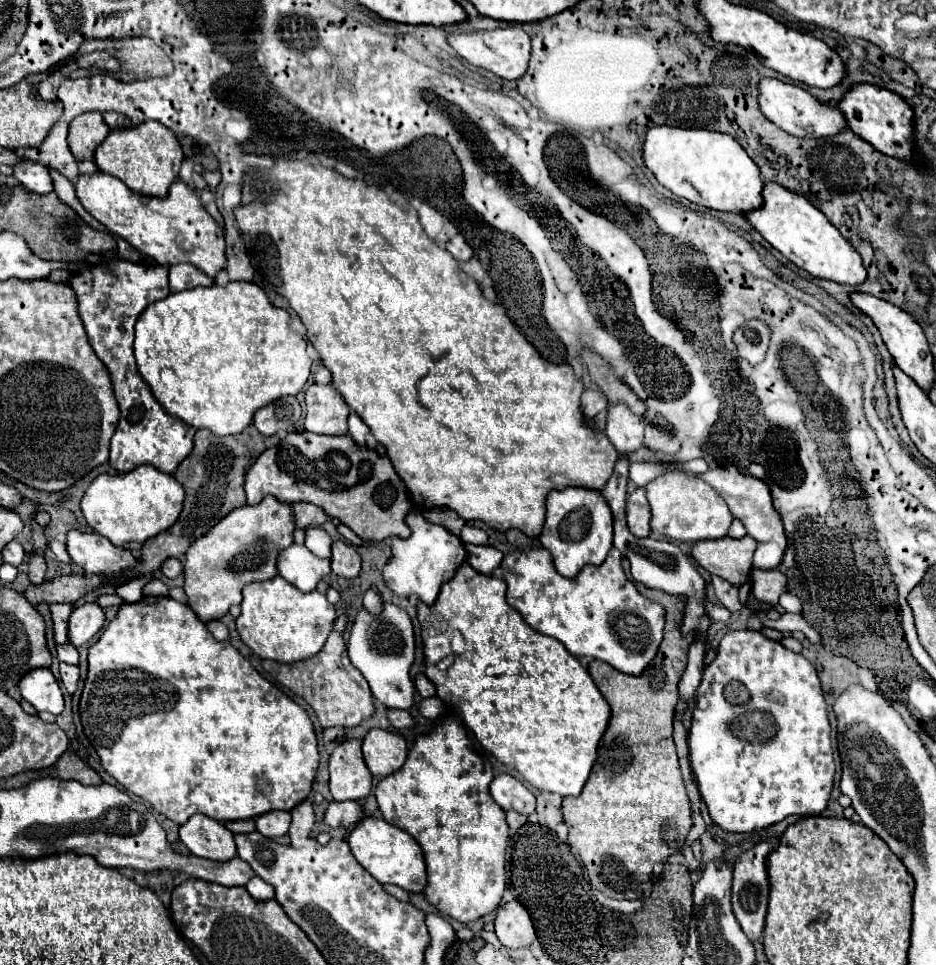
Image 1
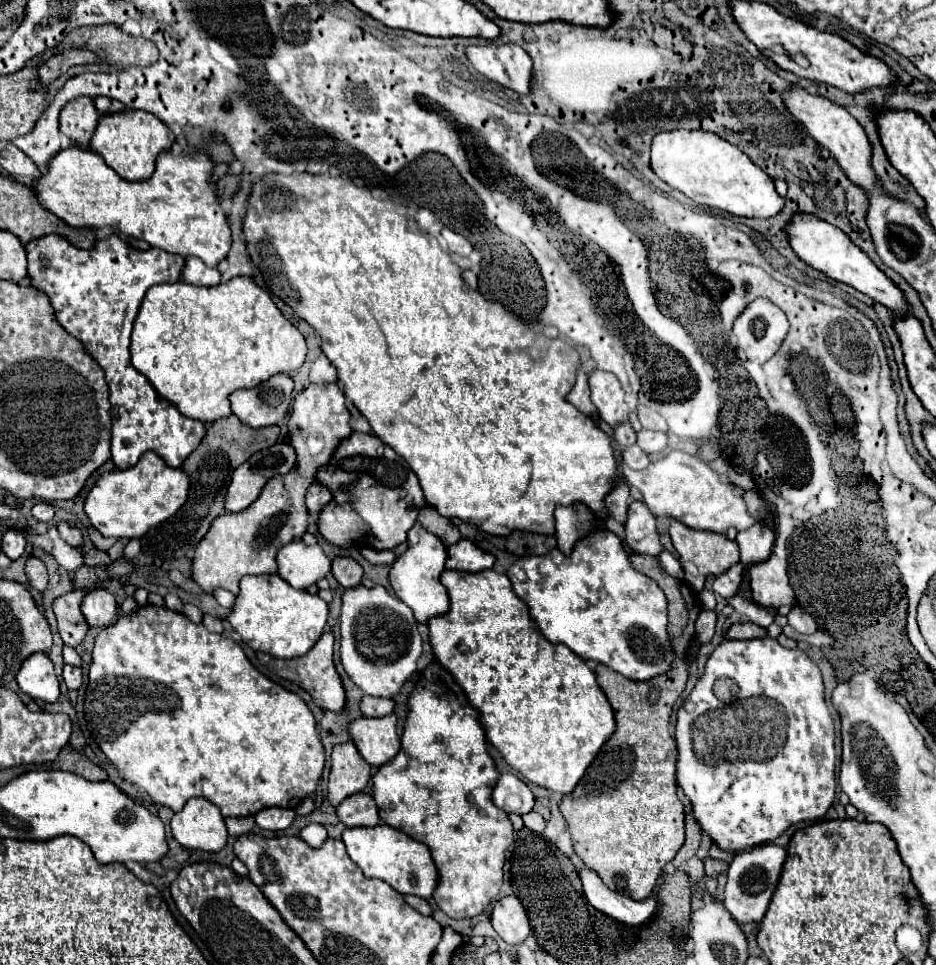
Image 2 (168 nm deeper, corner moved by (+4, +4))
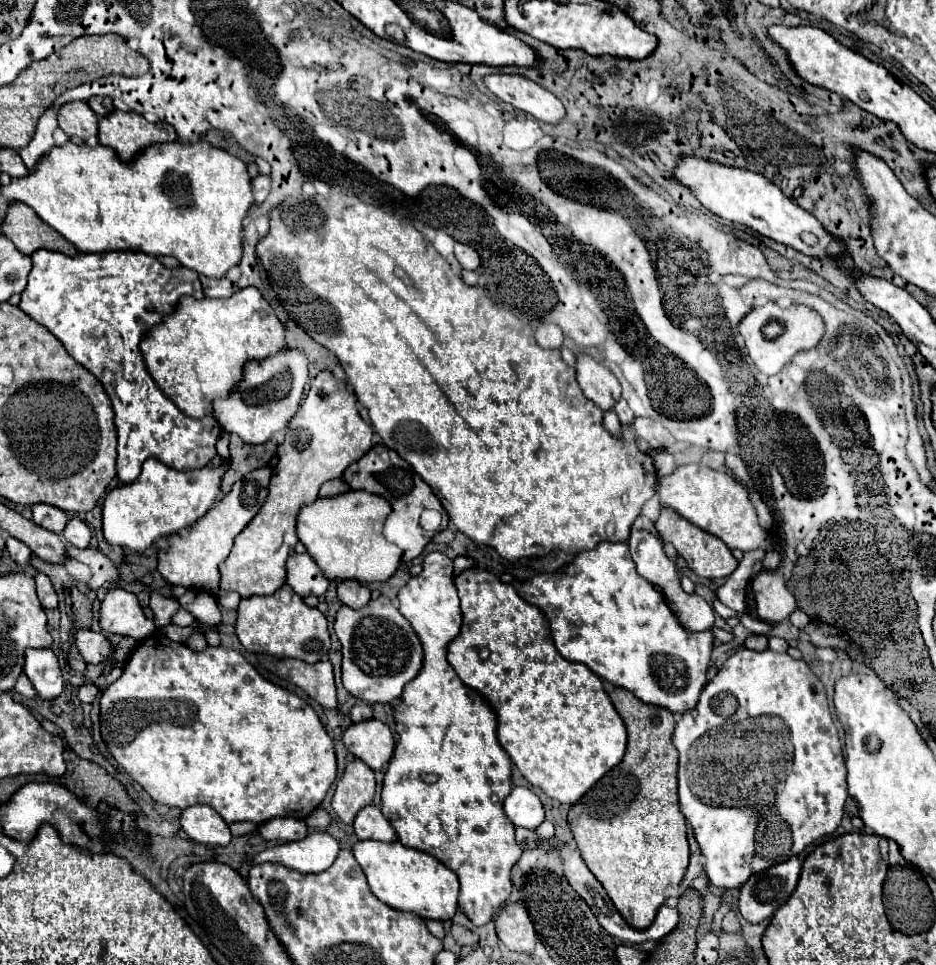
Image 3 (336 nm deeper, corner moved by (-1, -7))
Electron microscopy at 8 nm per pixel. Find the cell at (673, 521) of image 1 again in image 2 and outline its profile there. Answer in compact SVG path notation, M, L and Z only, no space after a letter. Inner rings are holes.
M671 452L659 460L653 460L645 470L631 470L623 466L623 474L631 486L641 490L645 504L655 516L675 518L689 528L721 534L729 528L747 530L755 524L755 518L747 512L741 492L693 454Z

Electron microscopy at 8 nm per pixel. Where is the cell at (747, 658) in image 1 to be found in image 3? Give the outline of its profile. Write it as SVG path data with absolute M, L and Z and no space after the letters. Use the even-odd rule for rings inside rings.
M740 649L734 655L730 655L722 669L716 673L716 677L702 689L698 705L686 713L682 713L682 719L676 725L676 731L672 735L672 741L676 749L680 751L680 767L678 767L678 795L680 795L680 811L690 821L694 837L700 845L702 855L706 857L704 869L712 885L720 889L736 889L746 883L746 879L758 871L764 871L776 863L782 863L798 853L802 853L810 843L832 835L836 827L840 825L840 819L844 815L844 801L848 797L848 785L846 785L846 765L842 757L842 745L838 737L838 729L832 721L830 709L828 709L828 697L818 681L818 677L812 673L812 669L806 665L806 661L796 661L788 653L774 653L772 649L766 649L762 653ZM768 815L778 817L782 823L786 823L786 829L790 835L774 835L774 829L766 829Z

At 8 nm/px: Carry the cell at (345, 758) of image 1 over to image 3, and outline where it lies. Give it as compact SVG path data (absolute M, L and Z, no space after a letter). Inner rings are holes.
M354 759L352 763L346 765L342 779L336 783L332 809L342 823L352 825L356 813L372 803L374 791L376 791L374 771L360 759Z

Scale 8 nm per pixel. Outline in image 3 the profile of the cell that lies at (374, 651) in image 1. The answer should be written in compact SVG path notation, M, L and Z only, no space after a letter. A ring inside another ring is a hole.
M384 595L362 609L342 605L334 631L342 643L342 683L350 695L364 703L376 705L398 699L422 669L424 653L418 635L412 631L410 621Z

